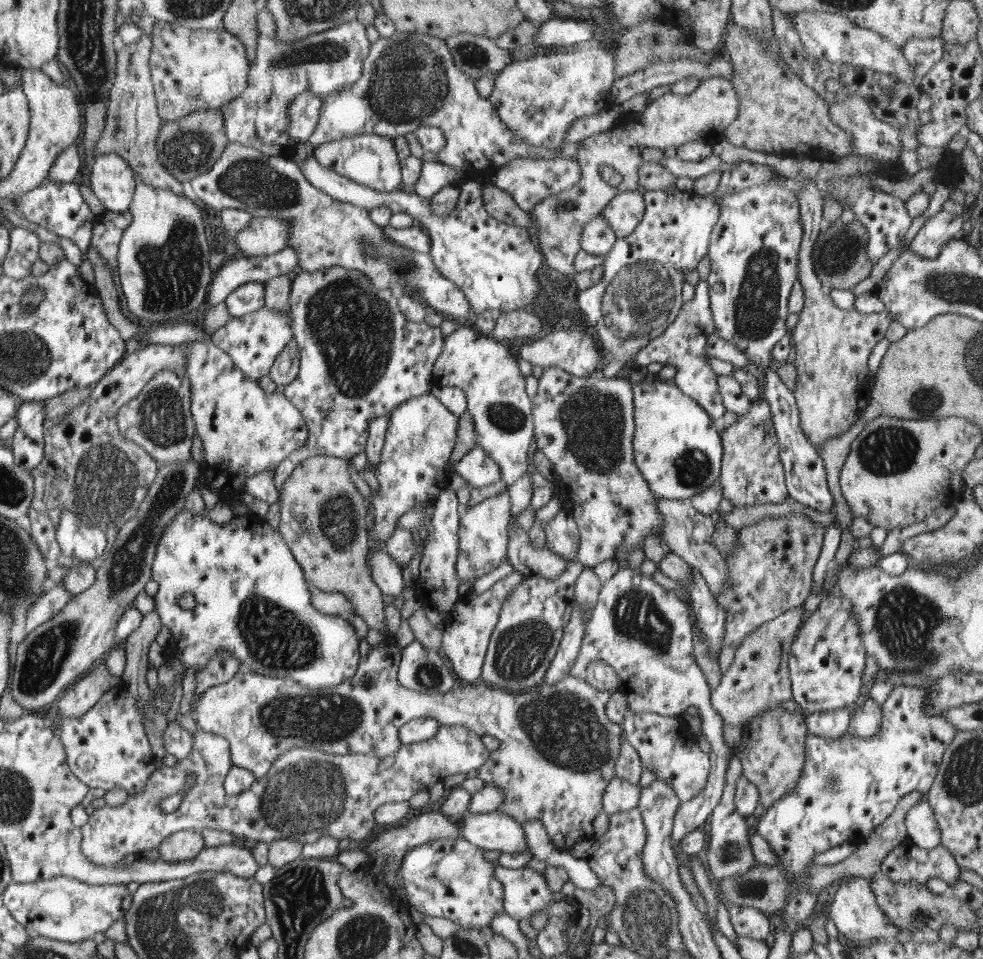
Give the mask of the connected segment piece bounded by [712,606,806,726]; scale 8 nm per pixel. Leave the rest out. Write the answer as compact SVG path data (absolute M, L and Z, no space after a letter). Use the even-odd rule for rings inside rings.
M800 606L764 622L738 646L734 662L722 673L720 684L712 691L712 708L726 725L743 726L766 709L781 706L780 702L792 699L788 657L804 612L806 609Z

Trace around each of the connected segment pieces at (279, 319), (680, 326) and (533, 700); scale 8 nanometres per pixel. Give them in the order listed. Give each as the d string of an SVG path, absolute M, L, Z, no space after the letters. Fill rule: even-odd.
M270 308L256 310L254 313L248 313L241 317L230 318L226 325L216 330L212 335L211 341L215 343L220 350L226 351L234 363L247 375L248 378L260 381L271 373L272 366L275 365L275 359L283 353L283 350L291 344L293 339L291 328L291 312L272 312Z
M699 280L695 285L694 297L684 303L678 318L668 326L666 332L660 337L652 339L642 350L638 350L631 358L632 366L647 367L652 363L664 366L674 366L676 376L671 381L684 395L695 400L708 415L722 420L727 409L723 406L722 398L717 384L716 372L708 364L709 355L706 349L708 336L714 334L714 317L709 305L709 292L707 281Z
M366 639L361 640L360 664L355 672L355 676L338 686L324 687L321 689L312 689L309 686L304 686L300 682L292 680L291 678L274 678L268 675L258 674L244 663L231 681L226 682L226 684L220 684L208 688L208 690L206 690L206 692L194 702L194 706L192 706L191 710L195 713L199 730L226 738L229 742L229 751L233 765L251 770L256 779L266 775L266 773L270 771L270 768L272 768L272 765L278 760L278 757L288 752L292 747L305 749L310 747L323 750L328 754L374 754L378 755L378 757L386 757L392 753L396 753L396 751L400 749L400 745L402 745L403 742L400 739L399 730L402 726L406 725L408 721L412 721L414 718L434 718L434 720L438 720L442 726L458 724L461 726L467 726L480 736L490 735L500 740L500 746L491 752L488 762L484 763L478 769L477 774L477 777L482 779L485 785L498 787L504 791L506 798L504 798L504 802L502 802L496 810L515 818L516 822L519 822L520 825L526 821L542 821L550 841L558 849L566 848L568 840L572 840L572 844L574 844L574 842L579 843L580 840L586 840L586 836L592 832L592 820L594 820L598 812L602 810L602 796L604 796L604 789L608 788L608 781L612 780L612 777L617 775L615 770L616 759L620 756L620 750L623 748L622 741L624 741L625 738L623 727L618 723L612 722L610 716L606 713L606 704L611 697L612 692L600 691L596 689L596 687L592 687L590 683L585 682L584 676L578 678L569 674L556 684L539 686L536 690L532 689L522 693L507 692L506 690L493 688L487 684L473 686L471 684L463 683L460 690L452 690L451 693L437 696L423 695L419 691L402 686L402 684L396 680L396 672L398 672L400 656L403 656L402 648L400 648L398 642L394 642L394 640L383 640L383 642L378 643L378 645L367 643Z

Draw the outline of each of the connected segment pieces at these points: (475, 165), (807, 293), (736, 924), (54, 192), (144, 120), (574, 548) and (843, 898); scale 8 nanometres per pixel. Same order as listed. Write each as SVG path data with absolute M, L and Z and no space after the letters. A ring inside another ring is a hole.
M398 30L388 38L379 37L371 43L371 52L363 64L363 74L358 81L347 89L333 89L323 95L320 118L308 143L313 147L323 145L324 142L342 141L346 138L362 134L380 134L380 136L405 135L422 126L437 126L442 130L446 145L437 153L438 160L446 166L454 166L467 182L477 181L489 183L493 175L508 166L515 159L543 159L551 160L557 157L554 147L532 147L522 137L514 135L508 129L498 111L489 99L482 97L472 78L468 78L462 70L454 66L454 60L446 48L444 39L420 34L418 31L399 32Z
M808 180L804 190L798 192L800 220L802 220L802 244L798 253L799 280L804 288L804 306L799 312L791 340L796 353L794 366L798 373L793 391L799 408L799 424L804 435L815 449L826 441L846 433L861 419L869 406L872 384L869 379L869 357L874 346L885 338L892 322L886 310L864 314L839 307L814 271L812 250L816 238L823 230L823 193L814 180Z
M728 905L728 912L737 936L766 940L766 936L770 934L769 919L762 911L749 907Z
M44 180L36 188L14 197L14 206L18 213L26 216L26 220L48 228L61 237L70 238L78 245L82 253L89 250L92 242L92 227L95 215L84 201L78 185L60 181Z
M146 35L140 41L131 45L122 46L116 51L119 54L119 68L116 70L116 82L112 86L112 94L108 99L107 106L107 124L104 125L104 132L100 135L100 139L94 143L94 154L103 156L106 154L115 153L122 159L126 160L135 172L140 174L140 180L148 186L152 186L154 190L172 190L174 194L182 194L184 196L184 188L180 182L170 173L167 173L157 160L156 142L158 132L162 122L159 116L158 100L155 98L154 83L150 82L150 70L148 68L148 58L151 58L152 40L149 35Z
M561 511L544 524L546 546L559 554L564 560L573 561L580 549L580 530L578 523L566 511Z
M845 877L842 879L836 896L834 896L832 905L829 907L830 920L834 921L839 934L855 943L862 942L867 938L892 938L900 932L896 925L890 923L888 916L877 904L875 895L869 888L869 882L869 879L861 877Z

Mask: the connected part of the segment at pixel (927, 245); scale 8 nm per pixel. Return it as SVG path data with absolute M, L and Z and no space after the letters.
M945 210L939 211L926 219L910 243L909 249L918 256L936 258L943 244L958 236L963 236L962 225L966 217L967 215L955 215Z

